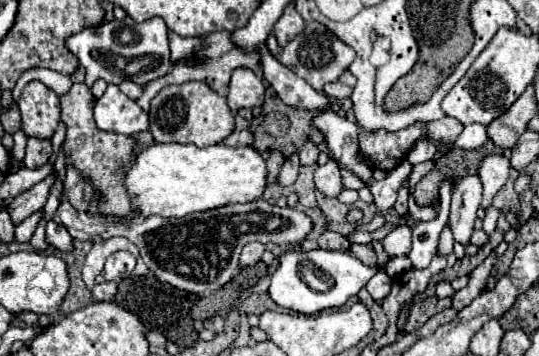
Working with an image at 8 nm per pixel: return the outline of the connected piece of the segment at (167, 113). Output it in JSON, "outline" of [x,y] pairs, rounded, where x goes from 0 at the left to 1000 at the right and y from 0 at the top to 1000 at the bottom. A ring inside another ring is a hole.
{"outline":[[[353,228],[338,239],[312,239],[278,289],[278,374],[293,402],[360,402],[367,413],[386,413],[412,402],[434,368],[434,323],[419,289],[382,233]]]}

